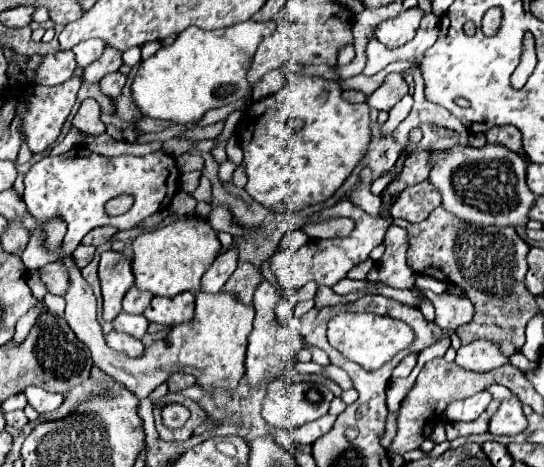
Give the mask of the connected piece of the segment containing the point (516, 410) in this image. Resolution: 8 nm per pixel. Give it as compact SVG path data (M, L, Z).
M518 399L504 401L496 415L490 419L490 433L494 435L518 435L528 429L528 419Z

